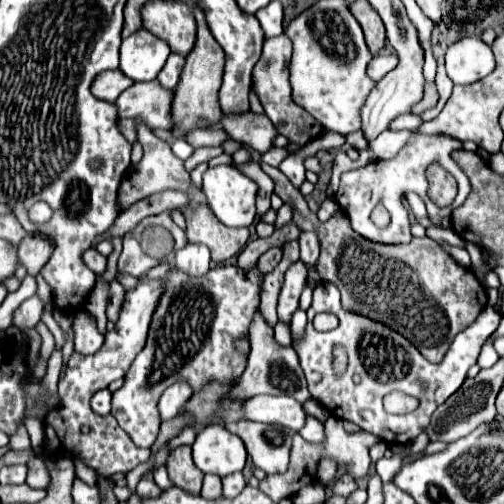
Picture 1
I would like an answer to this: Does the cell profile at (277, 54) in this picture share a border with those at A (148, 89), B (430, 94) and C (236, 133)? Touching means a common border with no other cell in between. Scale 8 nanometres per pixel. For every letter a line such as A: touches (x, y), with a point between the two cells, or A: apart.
A: apart
B: apart
C: touches (272, 122)

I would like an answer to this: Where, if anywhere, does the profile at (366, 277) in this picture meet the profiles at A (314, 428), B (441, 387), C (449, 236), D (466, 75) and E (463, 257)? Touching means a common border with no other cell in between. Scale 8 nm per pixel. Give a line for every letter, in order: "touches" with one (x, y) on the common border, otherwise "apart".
A: apart
B: touches (400, 332)
C: touches (432, 239)
D: apart
E: touches (453, 256)

